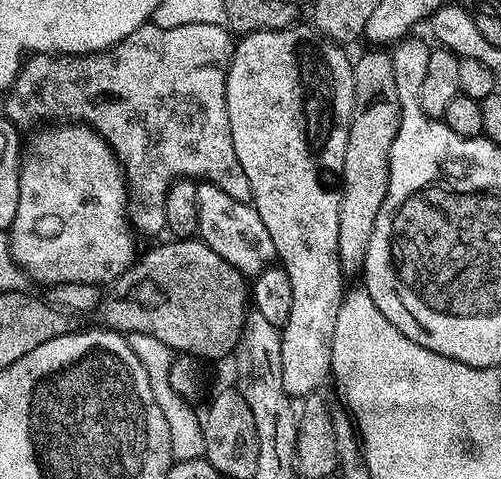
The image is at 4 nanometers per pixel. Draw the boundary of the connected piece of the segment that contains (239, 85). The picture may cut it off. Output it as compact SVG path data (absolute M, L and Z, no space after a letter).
M297 23L284 30L271 33L245 33L242 39L235 42L232 56L227 67L226 79L226 111L230 121L230 139L234 139L234 155L238 155L238 163L242 163L242 171L246 171L246 179L250 179L252 192L251 204L258 211L270 238L274 241L276 257L284 266L286 275L290 275L290 291L294 295L294 303L290 303L290 319L279 330L281 347L284 355L284 389L287 394L307 395L317 392L320 384L332 376L332 322L338 319L342 288L340 289L340 256L338 255L338 213L340 212L340 190L342 188L343 159L346 158L347 136L350 135L352 112L354 111L355 85L352 74L353 58L343 53L341 46L325 37L319 29L311 24Z

